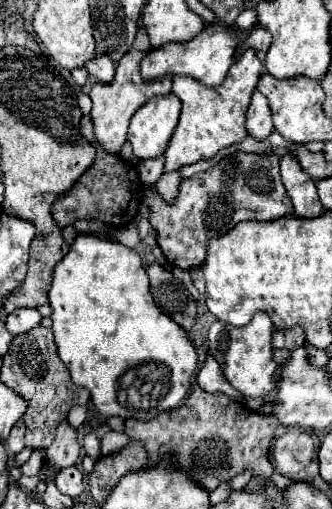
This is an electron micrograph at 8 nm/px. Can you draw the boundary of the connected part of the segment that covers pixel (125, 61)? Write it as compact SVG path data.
M139 28L137 38L131 46L131 50L119 60L117 64L117 72L111 84L93 84L91 86L91 122L93 122L93 130L95 130L95 140L101 144L101 148L107 154L119 154L121 146L127 140L127 128L129 128L129 118L133 116L135 110L139 110L149 98L159 96L159 94L169 94L171 92L171 78L161 78L161 80L151 80L151 82L143 82L141 74L139 74L139 62L141 58L147 54L149 50L149 38L147 32L143 28Z

